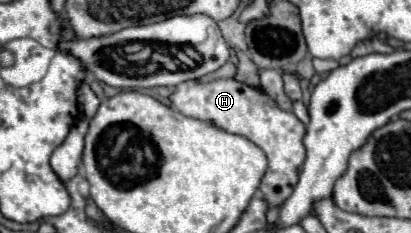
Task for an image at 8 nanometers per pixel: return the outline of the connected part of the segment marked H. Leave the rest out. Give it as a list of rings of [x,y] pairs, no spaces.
[[[218,78],[212,82],[200,82],[200,80],[188,80],[178,86],[174,86],[170,94],[172,108],[198,120],[210,120],[218,128],[224,128],[226,132],[246,136],[256,146],[260,146],[268,158],[268,170],[262,178],[260,192],[270,202],[270,206],[280,206],[294,190],[298,182],[298,170],[304,164],[306,152],[304,152],[304,124],[294,116],[294,112],[282,110],[274,98],[270,98],[260,88],[252,88],[244,82],[238,82],[236,78]]]

